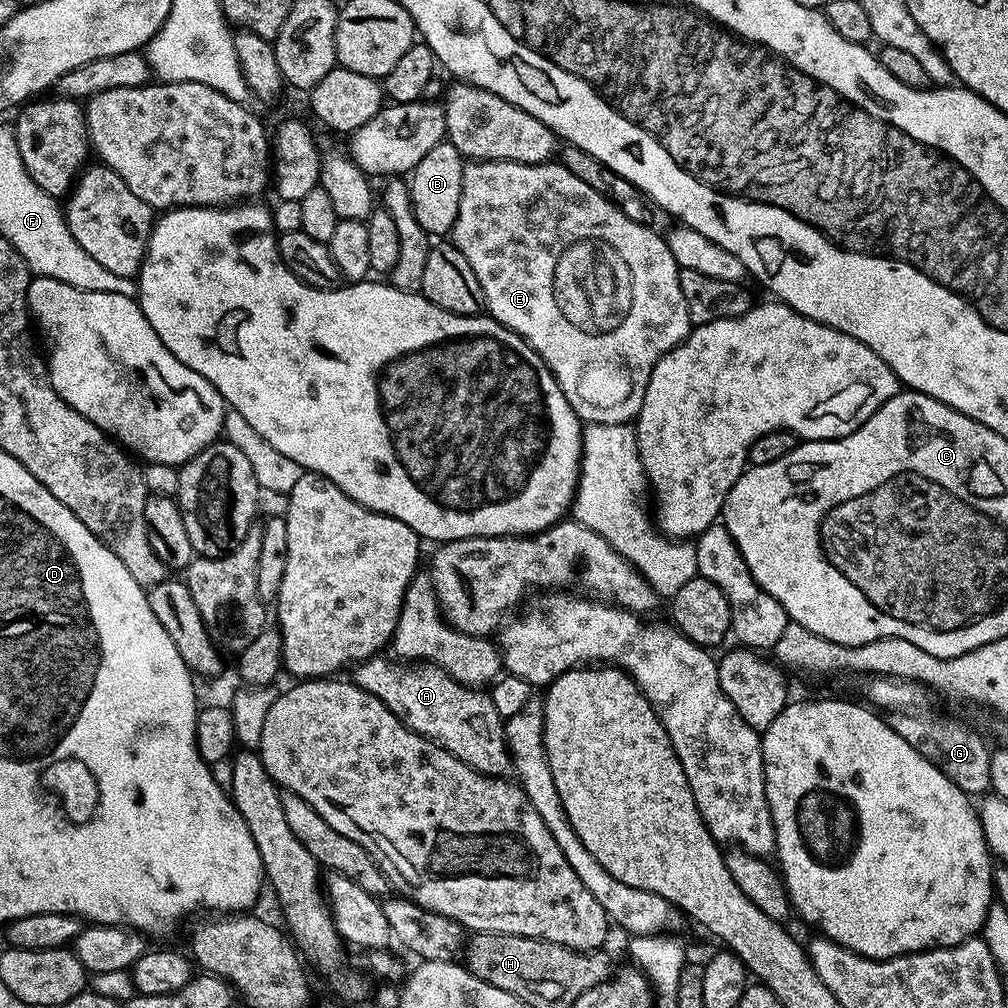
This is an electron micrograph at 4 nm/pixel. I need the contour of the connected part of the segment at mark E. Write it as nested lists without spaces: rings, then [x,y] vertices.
[[[474,160],[464,165],[462,198],[458,202],[458,218],[450,233],[451,243],[455,244],[462,258],[470,262],[470,270],[474,270],[478,286],[482,286],[487,315],[521,336],[540,355],[542,362],[554,374],[562,394],[566,394],[566,402],[570,402],[574,414],[584,424],[626,424],[635,421],[646,398],[646,386],[654,366],[666,353],[674,350],[674,346],[682,343],[694,327],[686,298],[682,298],[681,269],[674,262],[674,254],[670,254],[667,239],[663,235],[659,236],[654,229],[626,218],[618,206],[598,194],[598,190],[586,186],[586,182],[570,174],[570,170],[566,170],[566,166],[559,162],[523,164]]]

